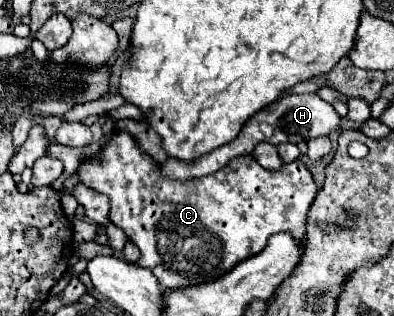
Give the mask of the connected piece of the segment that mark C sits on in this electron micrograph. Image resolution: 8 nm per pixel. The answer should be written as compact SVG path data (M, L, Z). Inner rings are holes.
M117 132L109 146L101 152L101 160L83 162L77 174L85 186L109 196L109 220L141 250L137 264L151 268L159 284L167 290L203 284L227 274L231 266L237 266L241 260L263 250L273 234L291 232L297 238L297 244L305 238L305 216L317 196L317 184L301 160L285 164L281 170L265 170L253 156L239 156L211 176L177 182L163 178L159 174L159 164L141 152L127 132Z

